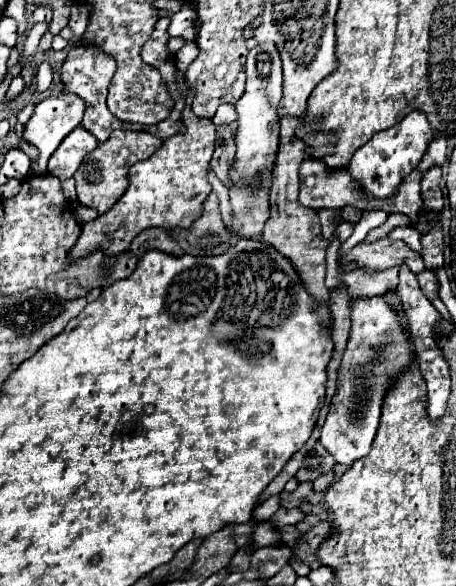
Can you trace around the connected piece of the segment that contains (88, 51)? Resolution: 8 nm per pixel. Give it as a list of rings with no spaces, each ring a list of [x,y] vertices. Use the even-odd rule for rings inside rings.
[[[80,42],[69,51],[69,55],[63,63],[63,69],[61,69],[61,79],[65,83],[65,91],[75,93],[85,101],[85,117],[83,117],[81,125],[87,131],[91,131],[99,141],[107,141],[111,131],[115,131],[115,129],[141,129],[139,125],[131,125],[127,121],[117,119],[107,109],[105,99],[107,99],[107,87],[113,79],[113,73],[115,73],[115,59],[85,42]]]

